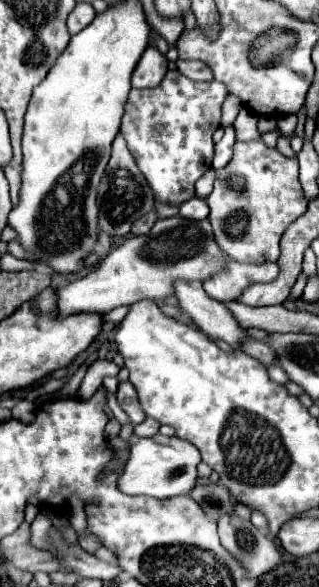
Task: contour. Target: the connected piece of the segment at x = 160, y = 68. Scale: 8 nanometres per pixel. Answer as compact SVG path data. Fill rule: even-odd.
M148 46L132 72L132 88L156 88L166 70L168 60L154 46Z

